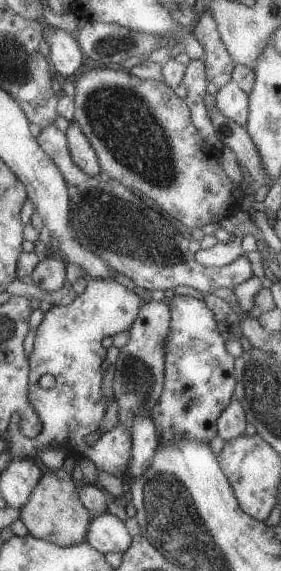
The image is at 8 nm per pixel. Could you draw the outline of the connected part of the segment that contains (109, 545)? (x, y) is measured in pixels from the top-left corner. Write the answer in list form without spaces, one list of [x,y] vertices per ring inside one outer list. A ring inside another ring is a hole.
[[[102,512],[88,523],[84,542],[98,553],[124,553],[131,543],[131,535],[124,522],[116,516]]]

